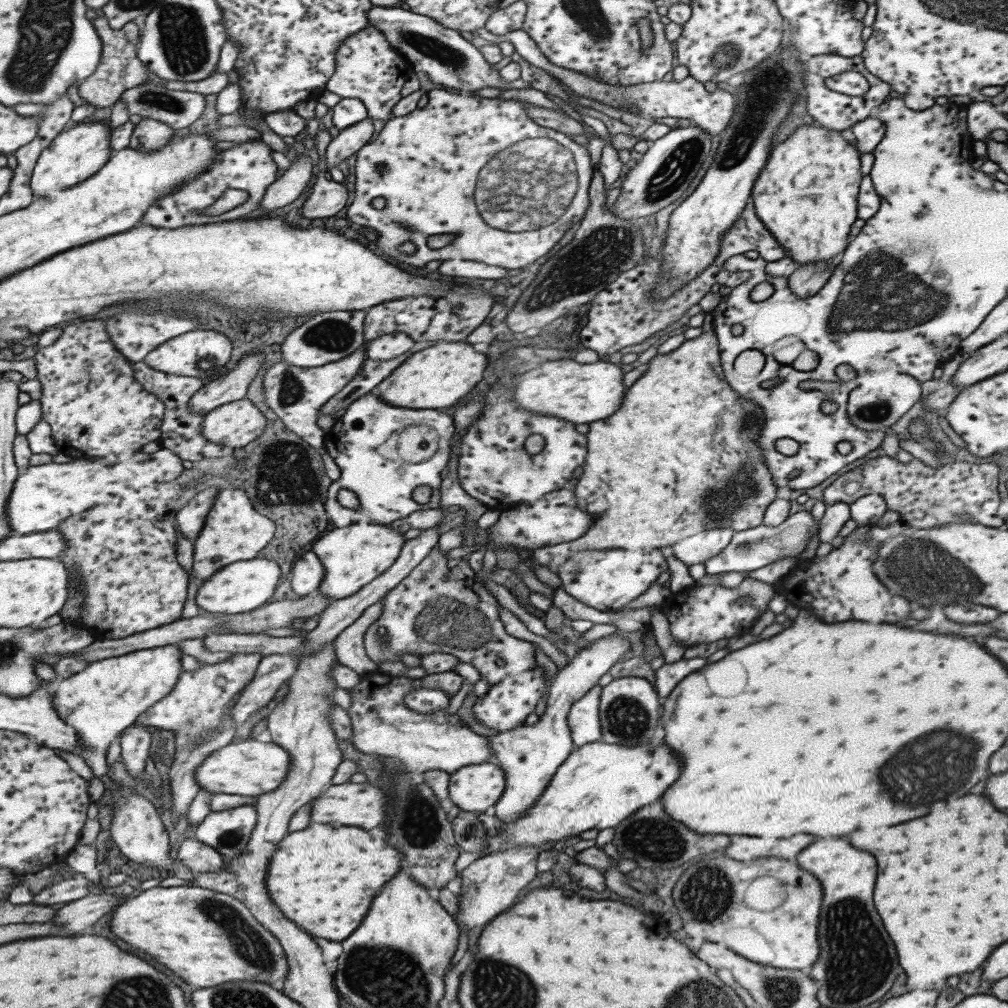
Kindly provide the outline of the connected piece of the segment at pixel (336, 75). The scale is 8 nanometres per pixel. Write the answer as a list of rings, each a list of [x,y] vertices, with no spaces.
[[[365,27],[345,38],[335,51],[334,59],[334,71],[327,79],[325,89],[340,99],[359,100],[371,119],[389,121],[391,109],[401,99],[399,90],[403,82],[413,76],[412,64],[398,50],[391,48],[385,37],[373,27]]]

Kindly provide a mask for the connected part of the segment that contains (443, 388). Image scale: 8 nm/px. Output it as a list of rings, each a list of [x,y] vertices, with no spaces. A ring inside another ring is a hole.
[[[441,342],[409,356],[379,386],[377,397],[401,408],[447,408],[463,398],[479,380],[485,368],[485,356],[463,342]]]

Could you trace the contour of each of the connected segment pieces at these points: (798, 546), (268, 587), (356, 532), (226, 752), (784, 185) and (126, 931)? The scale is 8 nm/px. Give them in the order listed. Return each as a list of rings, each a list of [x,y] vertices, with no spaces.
[[[797,511],[795,514],[787,516],[781,524],[777,526],[765,526],[759,523],[750,529],[734,532],[731,540],[723,547],[721,552],[708,558],[704,562],[705,575],[717,575],[720,573],[738,572],[746,573],[757,568],[763,568],[778,558],[784,556],[794,556],[796,562],[801,561],[799,554],[807,541],[814,534],[818,534],[818,524],[813,521],[809,511]]]
[[[266,558],[242,560],[225,565],[211,578],[207,578],[207,582],[198,586],[195,605],[209,613],[223,615],[247,613],[266,604],[269,597],[274,598],[277,579],[280,578],[281,573],[282,570],[277,566],[277,563]]]
[[[355,522],[329,530],[317,542],[312,543],[312,551],[321,561],[324,570],[317,592],[332,601],[355,594],[395,562],[405,541],[403,529],[375,522]]]
[[[248,738],[241,742],[230,742],[214,750],[194,770],[194,778],[197,786],[207,792],[258,796],[278,787],[279,782],[285,778],[289,765],[288,752],[279,745]]]
[[[819,125],[797,126],[783,142],[771,146],[768,153],[769,158],[763,170],[750,188],[749,199],[754,213],[775,238],[775,242],[786,250],[785,257],[797,262],[798,267],[817,261],[835,266],[847,247],[850,226],[856,219],[856,196],[862,179],[859,152],[843,140],[841,132],[827,130]]]
[[[158,885],[147,890],[140,892],[138,895],[135,893],[132,896],[127,896],[123,899],[114,909],[109,920],[109,932],[113,936],[117,936],[119,940],[123,940],[129,948],[135,948],[137,952],[149,954],[155,962],[163,964],[167,970],[171,970],[177,978],[181,978],[185,984],[193,986],[193,988],[209,988],[209,986],[217,986],[223,982],[231,982],[231,980],[257,980],[257,982],[264,982],[266,985],[271,986],[275,990],[282,992],[282,984],[286,977],[286,955],[281,948],[281,945],[270,932],[267,932],[252,916],[249,909],[243,906],[236,898],[228,894],[221,894],[213,892],[209,889],[199,888],[193,885],[180,885],[171,887],[159,887]]]

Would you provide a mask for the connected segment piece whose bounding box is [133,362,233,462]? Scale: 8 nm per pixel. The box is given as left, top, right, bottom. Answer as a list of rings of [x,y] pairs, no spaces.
[[[143,362],[133,364],[133,376],[143,386],[145,392],[155,395],[164,404],[164,415],[160,426],[160,435],[157,439],[161,449],[170,450],[181,460],[189,460],[189,462],[195,462],[195,460],[201,460],[201,458],[229,456],[232,453],[233,448],[207,442],[206,438],[202,437],[200,426],[202,425],[203,414],[192,414],[189,406],[187,406],[191,396],[198,392],[199,387],[204,385],[203,380],[159,373],[157,370],[151,370],[149,366],[145,366]]]

